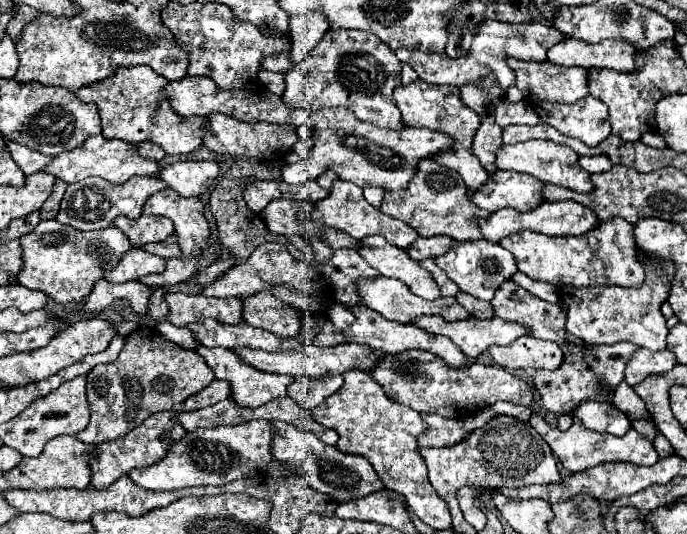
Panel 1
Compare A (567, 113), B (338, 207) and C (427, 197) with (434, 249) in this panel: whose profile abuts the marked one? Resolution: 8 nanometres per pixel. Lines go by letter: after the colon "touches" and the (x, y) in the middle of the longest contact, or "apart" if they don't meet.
A: apart
B: touches (412, 244)
C: touches (437, 234)

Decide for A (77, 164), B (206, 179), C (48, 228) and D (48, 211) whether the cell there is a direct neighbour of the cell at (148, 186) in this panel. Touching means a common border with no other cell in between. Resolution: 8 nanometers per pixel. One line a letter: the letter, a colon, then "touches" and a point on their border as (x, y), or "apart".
A: touches (110, 181)
B: touches (162, 179)
C: touches (81, 229)
D: touches (61, 201)

